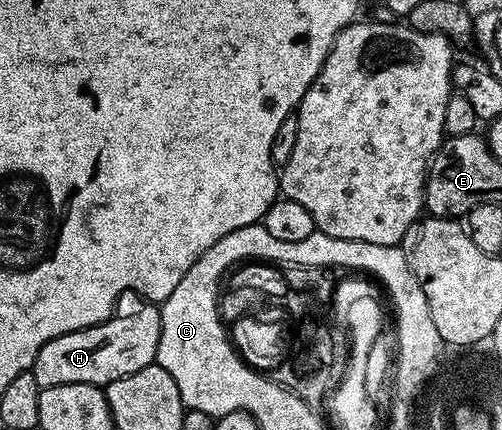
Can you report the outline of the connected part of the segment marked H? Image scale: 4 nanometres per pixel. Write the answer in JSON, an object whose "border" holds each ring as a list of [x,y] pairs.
{"border":[[[141,306],[145,307],[130,315],[117,313],[104,323],[63,333],[63,337],[47,341],[47,345],[39,349],[31,368],[35,381],[41,388],[72,383],[104,385],[119,377],[139,373],[144,367],[154,366],[161,336],[161,313],[156,306]]]}

